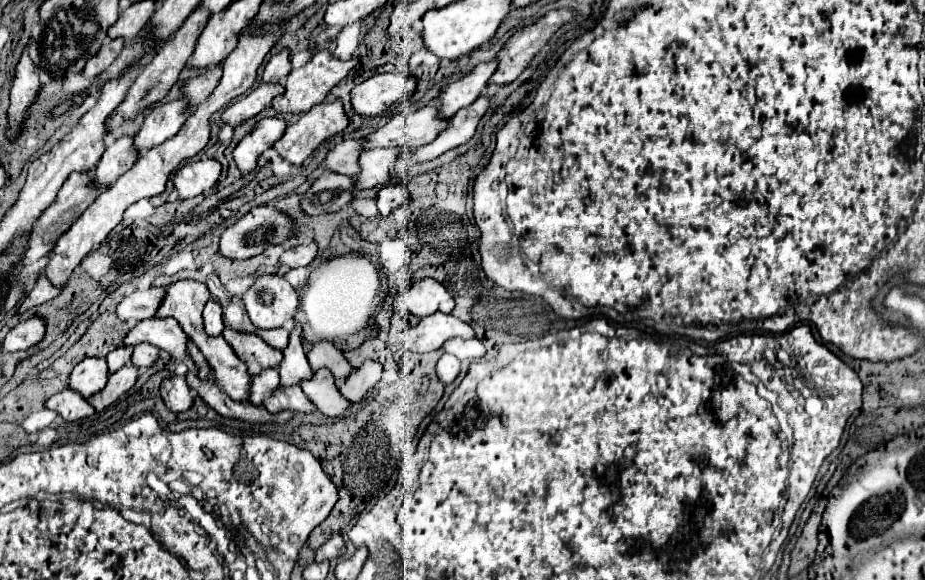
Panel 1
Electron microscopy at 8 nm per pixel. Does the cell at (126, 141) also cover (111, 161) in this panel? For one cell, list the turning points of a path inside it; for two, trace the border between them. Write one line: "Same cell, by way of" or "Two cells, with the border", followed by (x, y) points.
Same cell, by way of (115, 152)

